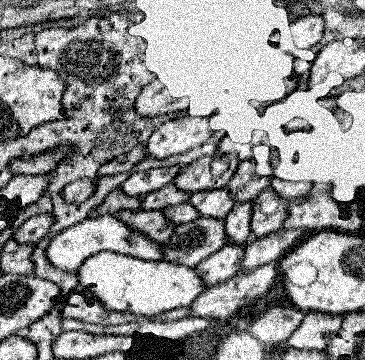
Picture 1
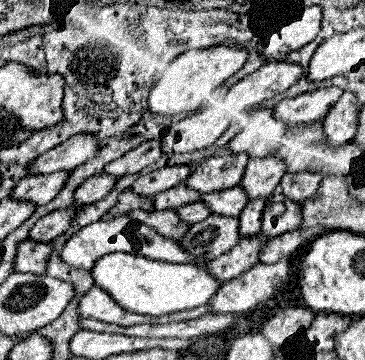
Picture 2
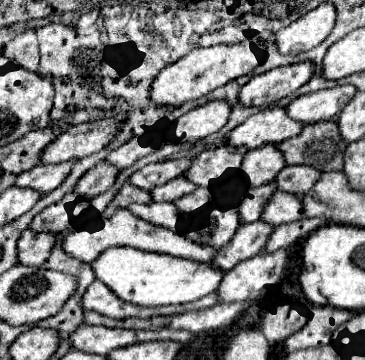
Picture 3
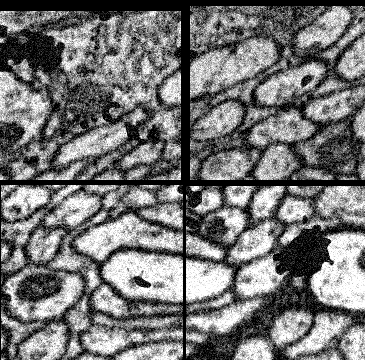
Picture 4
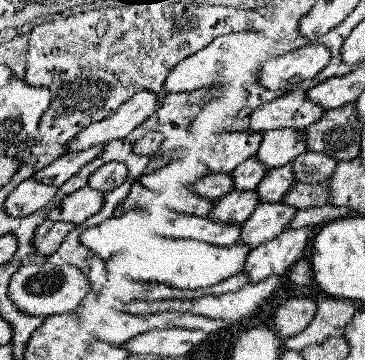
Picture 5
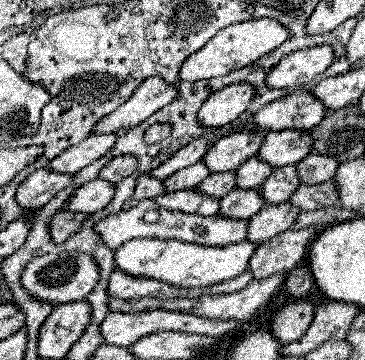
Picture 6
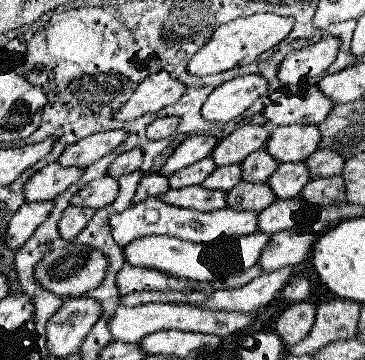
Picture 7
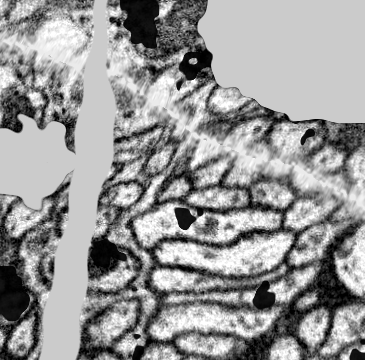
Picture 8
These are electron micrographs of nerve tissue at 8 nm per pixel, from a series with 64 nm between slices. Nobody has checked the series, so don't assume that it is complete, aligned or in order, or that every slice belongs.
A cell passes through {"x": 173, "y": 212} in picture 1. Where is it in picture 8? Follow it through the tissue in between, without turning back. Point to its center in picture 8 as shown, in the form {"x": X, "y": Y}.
{"x": 246, "y": 171}

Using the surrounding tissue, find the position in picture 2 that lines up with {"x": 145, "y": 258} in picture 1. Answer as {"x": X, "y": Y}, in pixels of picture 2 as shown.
{"x": 151, "y": 261}

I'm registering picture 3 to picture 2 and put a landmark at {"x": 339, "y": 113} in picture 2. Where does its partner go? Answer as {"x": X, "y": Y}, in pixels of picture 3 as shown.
{"x": 346, "y": 116}

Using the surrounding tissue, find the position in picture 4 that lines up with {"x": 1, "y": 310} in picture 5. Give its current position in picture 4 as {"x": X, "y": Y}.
{"x": 5, "y": 309}

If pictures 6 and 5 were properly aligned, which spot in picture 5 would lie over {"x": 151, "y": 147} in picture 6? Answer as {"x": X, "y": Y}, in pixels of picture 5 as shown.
{"x": 147, "y": 152}

